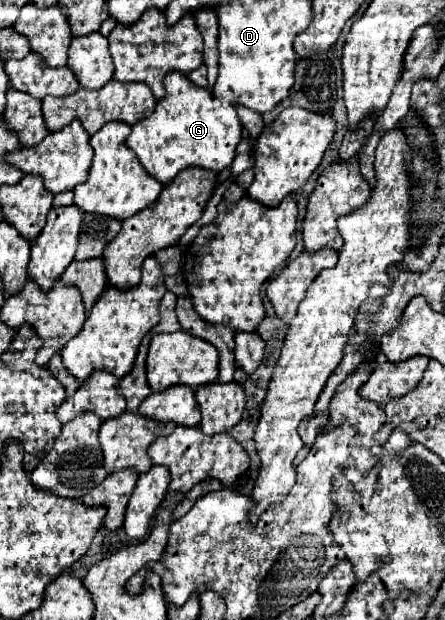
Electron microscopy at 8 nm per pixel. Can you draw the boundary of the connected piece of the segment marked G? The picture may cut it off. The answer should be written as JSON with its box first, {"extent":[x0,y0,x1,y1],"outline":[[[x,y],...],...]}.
{"extent":[126,72,242,184],"outline":[[[170,72],[164,78],[164,86],[166,96],[156,104],[150,116],[132,126],[126,146],[136,152],[142,166],[162,184],[168,184],[186,166],[222,172],[232,164],[242,134],[236,108],[218,106],[206,88],[196,86],[182,72]]]}

